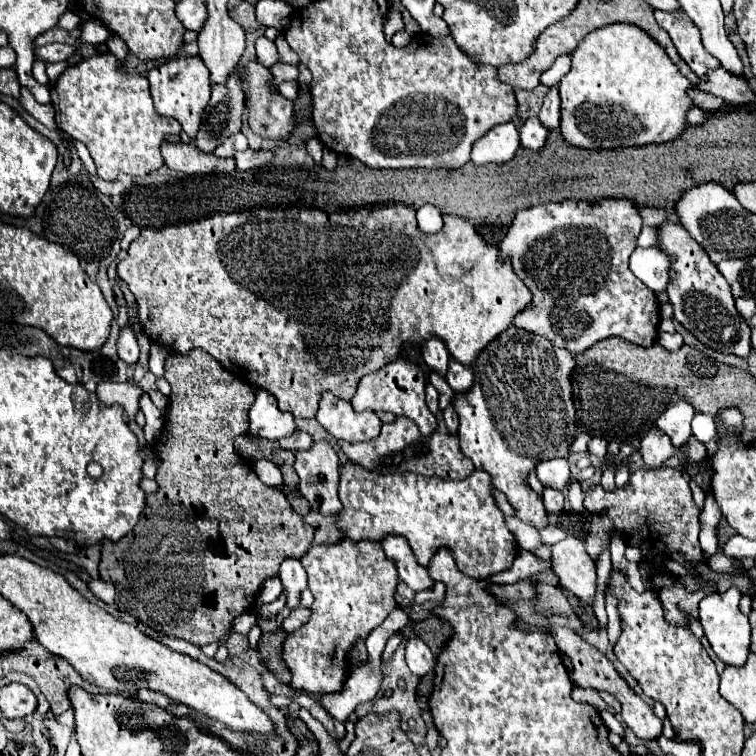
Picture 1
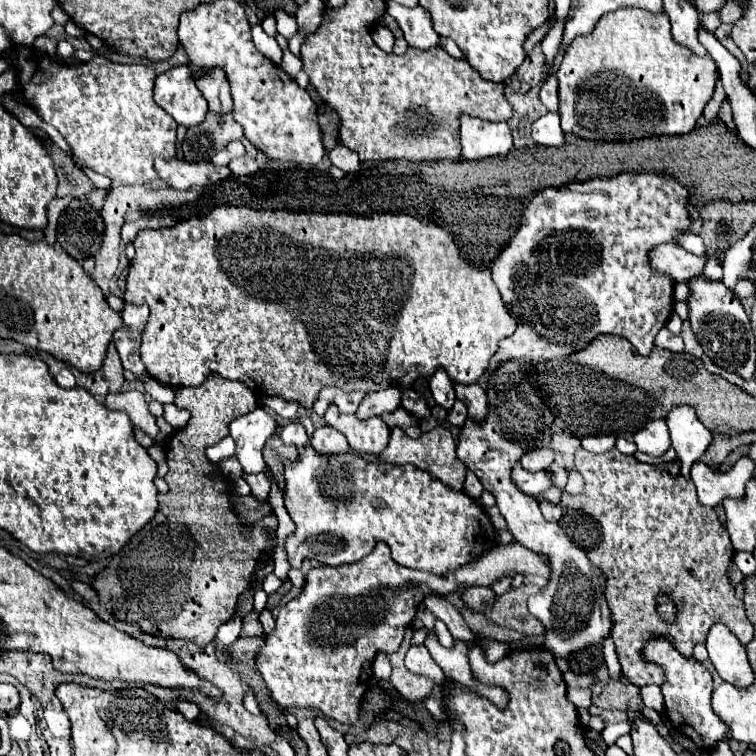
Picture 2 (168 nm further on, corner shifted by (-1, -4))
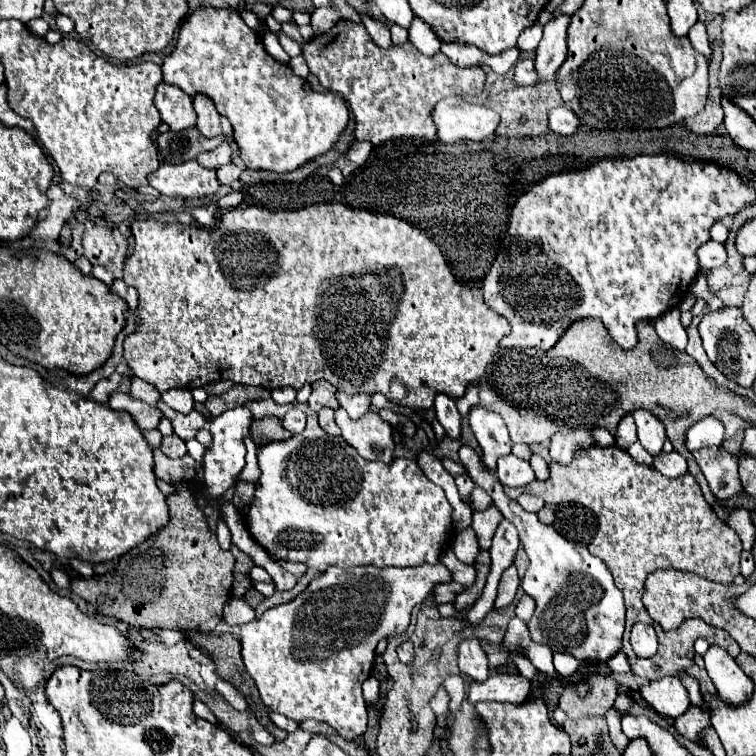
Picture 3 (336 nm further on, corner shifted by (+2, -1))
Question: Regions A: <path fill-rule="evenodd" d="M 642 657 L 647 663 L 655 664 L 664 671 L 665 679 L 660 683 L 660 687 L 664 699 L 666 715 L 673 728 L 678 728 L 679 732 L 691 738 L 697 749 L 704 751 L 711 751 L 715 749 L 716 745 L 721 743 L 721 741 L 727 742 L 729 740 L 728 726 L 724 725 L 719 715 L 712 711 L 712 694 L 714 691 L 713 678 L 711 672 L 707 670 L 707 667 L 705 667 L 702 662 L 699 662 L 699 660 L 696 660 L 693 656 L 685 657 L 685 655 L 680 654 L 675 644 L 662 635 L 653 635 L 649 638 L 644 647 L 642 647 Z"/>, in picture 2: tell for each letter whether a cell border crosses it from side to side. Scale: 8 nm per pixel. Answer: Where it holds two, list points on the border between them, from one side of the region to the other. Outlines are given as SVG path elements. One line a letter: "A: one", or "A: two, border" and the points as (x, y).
A: one

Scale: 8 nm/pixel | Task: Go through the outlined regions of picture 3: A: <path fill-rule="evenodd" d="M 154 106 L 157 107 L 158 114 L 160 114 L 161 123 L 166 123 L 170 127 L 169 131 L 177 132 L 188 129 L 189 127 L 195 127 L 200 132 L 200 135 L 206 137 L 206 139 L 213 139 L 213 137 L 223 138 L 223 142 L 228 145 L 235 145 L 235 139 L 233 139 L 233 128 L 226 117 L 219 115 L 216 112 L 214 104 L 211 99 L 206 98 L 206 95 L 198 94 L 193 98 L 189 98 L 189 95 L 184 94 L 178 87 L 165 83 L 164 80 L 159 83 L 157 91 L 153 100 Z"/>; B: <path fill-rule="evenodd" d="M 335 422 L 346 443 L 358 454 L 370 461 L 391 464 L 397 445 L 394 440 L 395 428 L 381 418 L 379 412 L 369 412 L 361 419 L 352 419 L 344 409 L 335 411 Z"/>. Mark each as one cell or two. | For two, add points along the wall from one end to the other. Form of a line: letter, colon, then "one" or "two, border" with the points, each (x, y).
A: two, border (193, 98), (192, 106), (196, 116), (195, 125)
B: one

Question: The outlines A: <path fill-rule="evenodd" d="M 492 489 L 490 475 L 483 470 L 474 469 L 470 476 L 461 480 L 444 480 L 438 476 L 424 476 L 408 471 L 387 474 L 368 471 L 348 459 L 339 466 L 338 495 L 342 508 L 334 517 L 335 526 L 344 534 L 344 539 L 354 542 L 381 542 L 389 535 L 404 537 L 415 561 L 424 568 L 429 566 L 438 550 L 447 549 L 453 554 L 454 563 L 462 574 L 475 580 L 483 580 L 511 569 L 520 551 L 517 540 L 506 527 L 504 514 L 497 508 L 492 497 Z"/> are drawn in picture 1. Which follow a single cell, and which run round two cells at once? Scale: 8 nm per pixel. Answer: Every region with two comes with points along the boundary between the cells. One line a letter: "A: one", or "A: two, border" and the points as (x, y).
A: one

